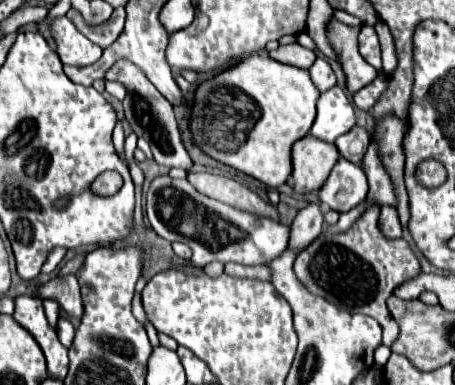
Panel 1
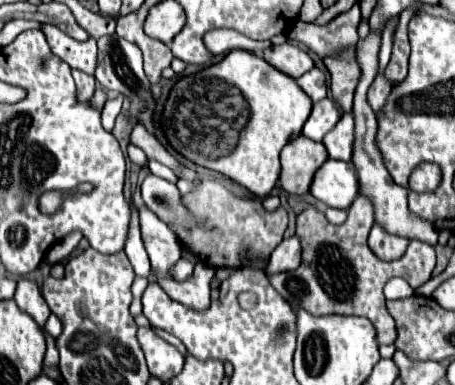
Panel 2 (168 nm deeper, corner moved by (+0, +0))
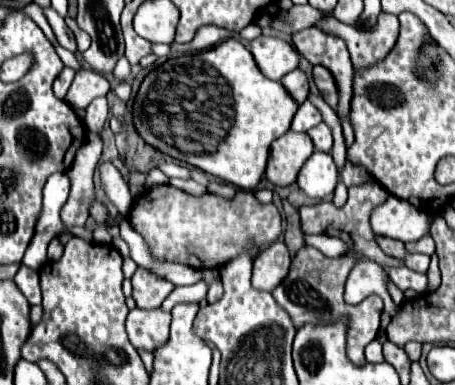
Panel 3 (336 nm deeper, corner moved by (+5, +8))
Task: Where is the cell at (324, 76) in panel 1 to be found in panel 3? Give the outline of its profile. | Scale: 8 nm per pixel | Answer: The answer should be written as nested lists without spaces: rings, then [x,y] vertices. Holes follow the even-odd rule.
[[[295,68],[293,72],[289,72],[289,74],[285,74],[285,76],[281,78],[281,84],[283,84],[283,86],[289,90],[289,94],[293,94],[293,98],[301,104],[301,102],[305,102],[307,96],[309,96],[311,78],[309,78],[303,70]]]

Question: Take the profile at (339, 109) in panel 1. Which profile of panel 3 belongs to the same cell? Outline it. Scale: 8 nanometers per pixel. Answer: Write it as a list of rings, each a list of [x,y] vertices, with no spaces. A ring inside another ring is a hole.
[[[305,100],[305,102],[299,106],[299,110],[297,110],[295,118],[293,118],[291,130],[295,130],[295,132],[307,132],[307,130],[311,130],[313,126],[317,126],[319,122],[323,122],[321,112],[317,110],[317,106],[315,106],[311,100]]]

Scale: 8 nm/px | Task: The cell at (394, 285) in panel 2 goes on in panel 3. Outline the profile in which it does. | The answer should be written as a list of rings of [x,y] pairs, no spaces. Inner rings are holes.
[[[359,260],[347,278],[345,302],[359,304],[367,296],[377,294],[383,298],[384,310],[393,318],[399,311],[399,306],[391,302],[387,282],[389,282],[389,274],[379,264],[371,260]]]

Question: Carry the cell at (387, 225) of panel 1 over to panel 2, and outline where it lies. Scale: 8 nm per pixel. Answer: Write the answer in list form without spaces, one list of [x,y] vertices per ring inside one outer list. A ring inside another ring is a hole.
[[[374,226],[368,238],[368,246],[370,250],[382,258],[382,260],[398,260],[404,252],[406,252],[406,240],[392,236],[388,232],[384,232],[380,226]]]

